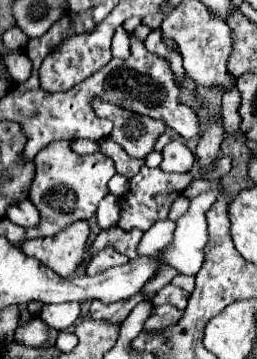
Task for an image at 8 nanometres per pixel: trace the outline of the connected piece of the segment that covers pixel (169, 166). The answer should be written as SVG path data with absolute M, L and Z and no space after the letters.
M171 141L165 149L163 149L163 163L161 169L163 171L171 171L171 173L187 173L191 171L195 163L193 153L185 147L185 143L181 141Z

